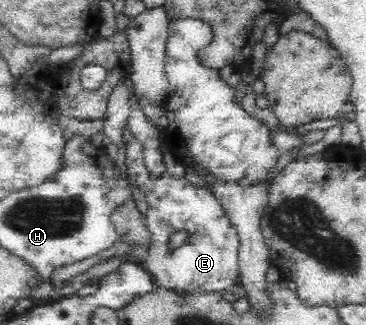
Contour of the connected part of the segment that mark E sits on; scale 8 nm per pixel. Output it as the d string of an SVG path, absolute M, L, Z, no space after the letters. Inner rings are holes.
M127 119L121 137L125 148L126 177L144 193L147 203L147 214L144 218L145 227L150 232L150 241L148 251L146 251L146 271L154 278L156 285L165 290L183 293L202 288L204 292L219 292L224 295L227 287L236 285L239 281L239 238L220 202L210 193L210 190L202 186L196 187L184 178L169 177L167 173L160 178L152 178L145 166L143 145L132 135ZM178 231L188 233L188 239L184 245L172 250L169 247L170 235Z

